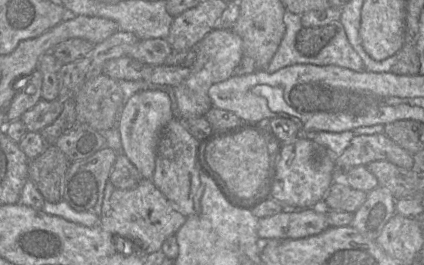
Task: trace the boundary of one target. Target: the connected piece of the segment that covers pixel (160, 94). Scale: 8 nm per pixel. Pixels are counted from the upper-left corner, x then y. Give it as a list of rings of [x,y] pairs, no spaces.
[[[161,90],[138,91],[124,105],[118,123],[123,152],[137,167],[143,178],[153,178],[159,139],[164,127],[173,118],[170,97]]]

